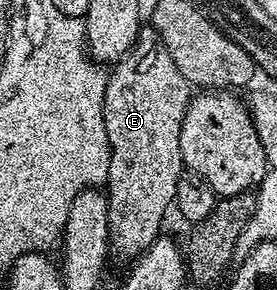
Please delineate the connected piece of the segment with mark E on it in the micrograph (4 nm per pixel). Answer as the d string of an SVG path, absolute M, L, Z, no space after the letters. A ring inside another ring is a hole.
M139 27L136 42L124 59L113 65L104 90L104 126L110 143L104 191L108 202L110 246L115 257L141 256L154 245L163 231L166 211L171 211L174 203L176 182L180 182L184 171L180 154L180 126L184 126L184 114L191 99L192 86L184 74L180 74L176 62L172 62L172 54L168 54L162 39L154 33L153 27Z

